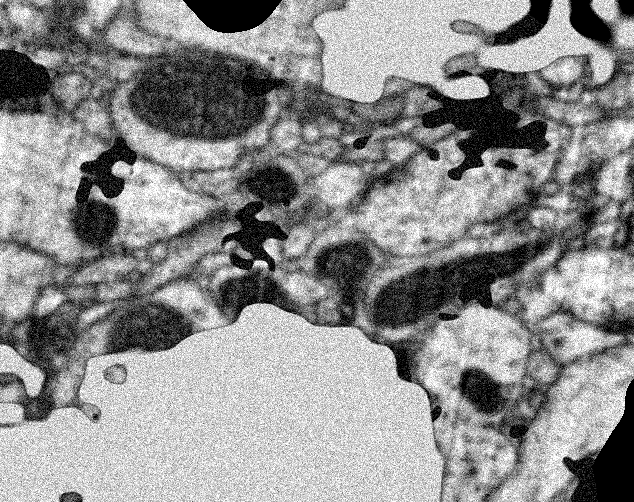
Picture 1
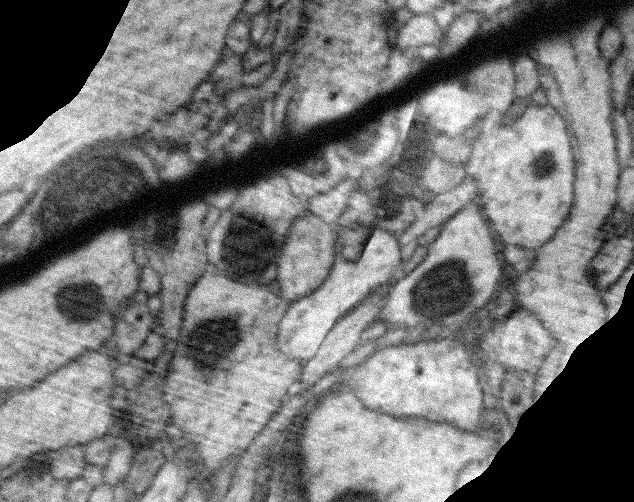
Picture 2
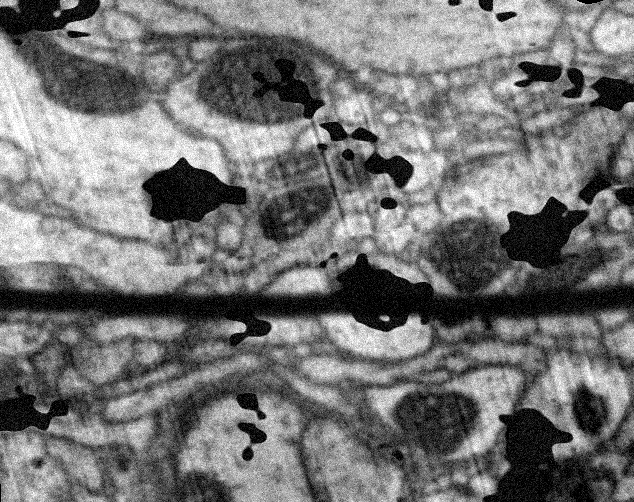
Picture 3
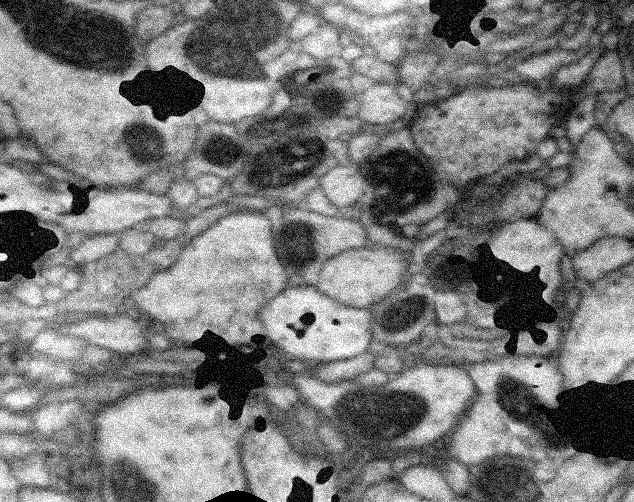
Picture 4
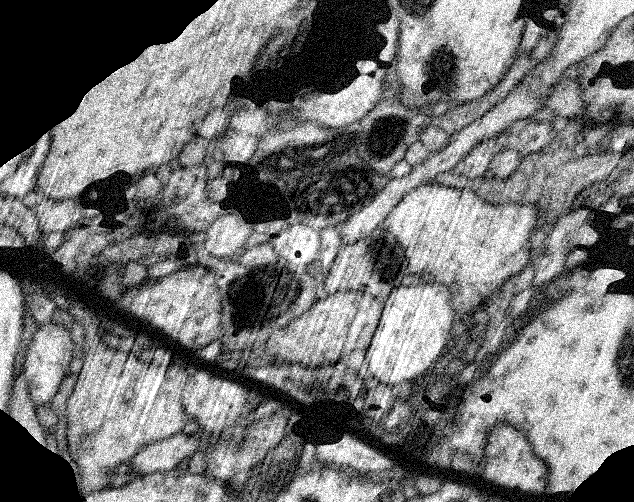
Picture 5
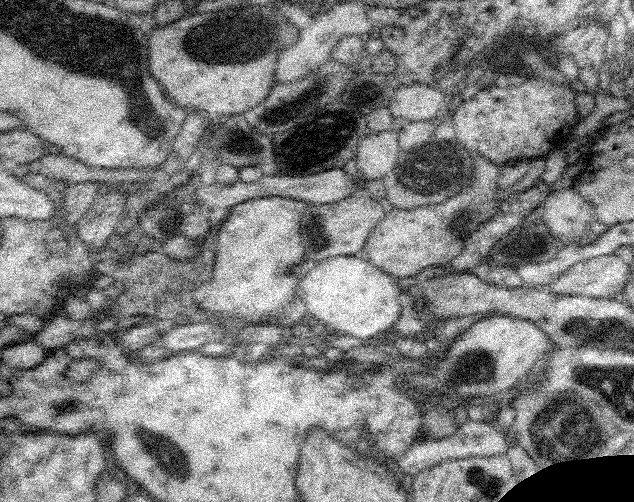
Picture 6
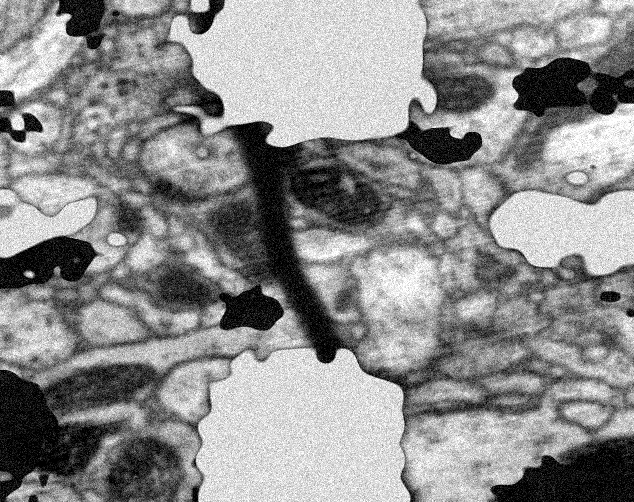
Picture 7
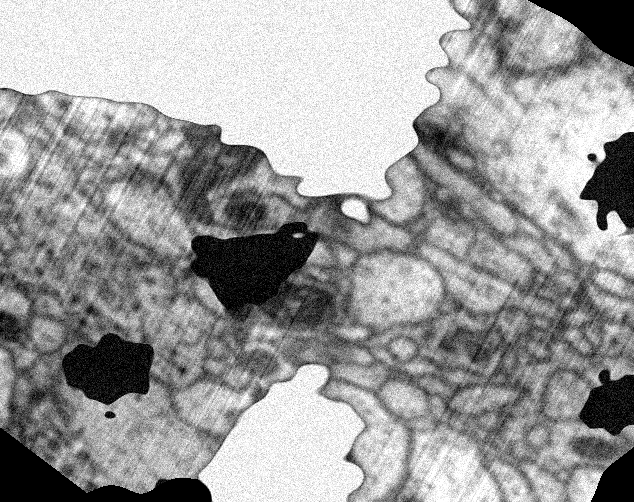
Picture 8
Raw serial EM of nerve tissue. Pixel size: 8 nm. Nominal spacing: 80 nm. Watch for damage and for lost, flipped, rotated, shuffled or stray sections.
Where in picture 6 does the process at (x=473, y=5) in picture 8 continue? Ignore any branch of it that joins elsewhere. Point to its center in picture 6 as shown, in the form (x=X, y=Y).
(x=473, y=440)

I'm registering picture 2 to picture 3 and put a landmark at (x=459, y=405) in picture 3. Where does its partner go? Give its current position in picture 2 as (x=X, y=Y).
(x=450, y=259)

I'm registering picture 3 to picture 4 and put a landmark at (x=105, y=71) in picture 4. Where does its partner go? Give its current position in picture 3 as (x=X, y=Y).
(x=118, y=116)

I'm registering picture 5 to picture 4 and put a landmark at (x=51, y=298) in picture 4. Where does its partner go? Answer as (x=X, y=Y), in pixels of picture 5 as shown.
(x=610, y=152)

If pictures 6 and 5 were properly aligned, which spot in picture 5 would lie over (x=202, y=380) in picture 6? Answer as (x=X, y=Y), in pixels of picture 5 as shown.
(x=553, y=316)

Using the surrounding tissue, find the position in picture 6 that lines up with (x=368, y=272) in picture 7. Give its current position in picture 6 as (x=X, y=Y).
(x=290, y=215)

